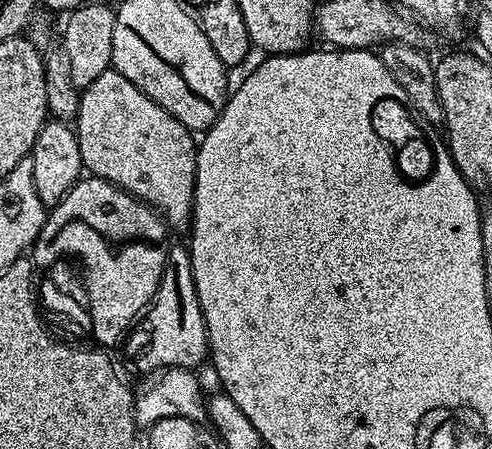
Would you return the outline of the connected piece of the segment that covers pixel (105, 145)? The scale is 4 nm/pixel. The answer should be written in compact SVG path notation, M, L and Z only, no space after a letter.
M109 70L98 74L98 78L94 78L94 82L90 82L90 86L81 91L74 131L78 138L82 162L91 175L108 180L143 204L149 204L173 229L189 227L192 219L198 147L198 140L192 129L182 126L178 118L174 118L169 112L162 110L162 106L146 98L146 94L142 94L142 90L138 90L138 86L134 86L134 82L130 82L120 72Z

